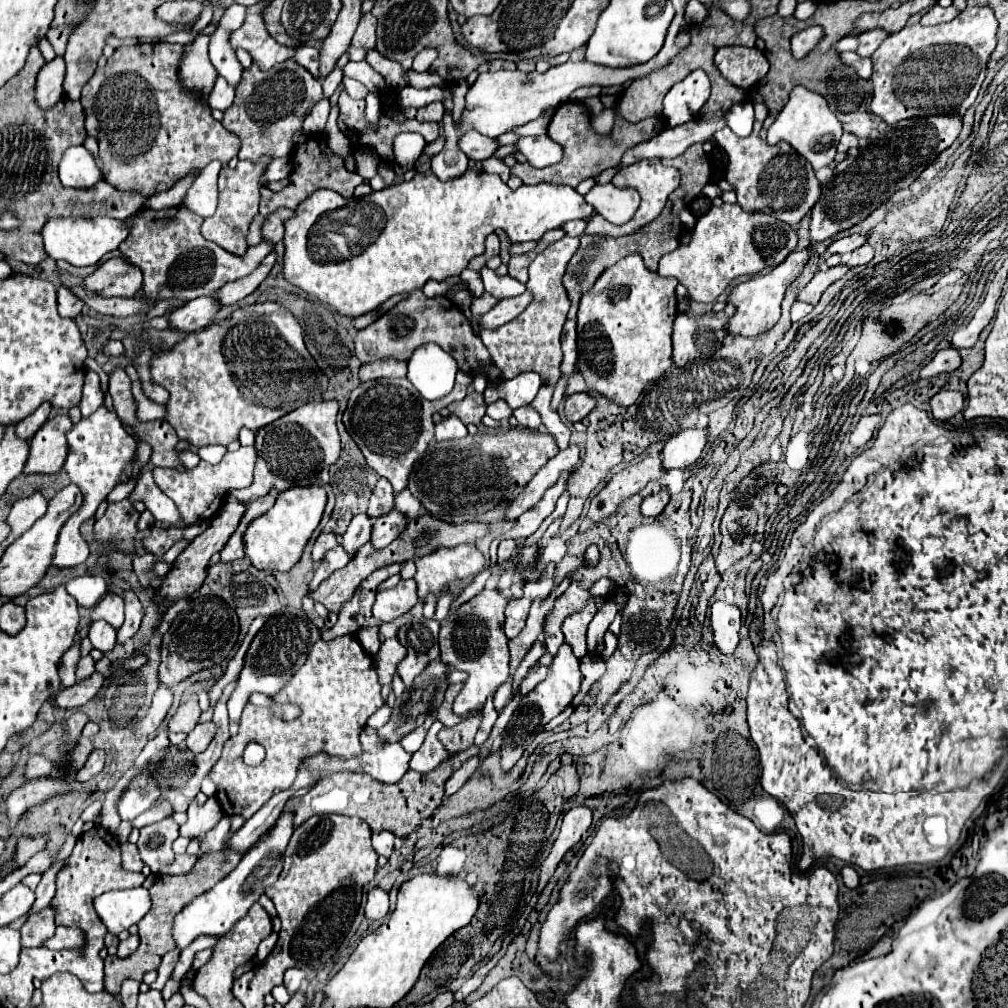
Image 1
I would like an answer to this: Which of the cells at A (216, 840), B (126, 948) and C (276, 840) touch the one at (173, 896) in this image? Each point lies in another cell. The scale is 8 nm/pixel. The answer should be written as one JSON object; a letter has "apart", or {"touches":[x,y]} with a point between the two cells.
{"A":{"touches":[210,852]},"B":{"touches":[133,952]},"C":{"touches":[199,896]}}

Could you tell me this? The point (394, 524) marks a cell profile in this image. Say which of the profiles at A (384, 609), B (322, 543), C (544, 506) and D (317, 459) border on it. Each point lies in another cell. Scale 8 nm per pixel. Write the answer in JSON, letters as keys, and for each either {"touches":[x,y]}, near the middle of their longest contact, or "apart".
{"A":"apart","B":"apart","C":"apart","D":"apart"}

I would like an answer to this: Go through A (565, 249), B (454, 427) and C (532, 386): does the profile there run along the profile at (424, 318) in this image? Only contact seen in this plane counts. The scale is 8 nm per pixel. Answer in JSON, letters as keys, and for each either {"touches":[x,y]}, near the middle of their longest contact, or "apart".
{"A":{"touches":[491,357]},"B":"apart","C":{"touches":[495,382]}}

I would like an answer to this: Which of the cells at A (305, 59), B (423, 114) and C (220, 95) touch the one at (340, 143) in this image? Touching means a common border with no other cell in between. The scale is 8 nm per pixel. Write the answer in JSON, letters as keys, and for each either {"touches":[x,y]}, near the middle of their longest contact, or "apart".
{"A":"apart","B":"apart","C":"apart"}

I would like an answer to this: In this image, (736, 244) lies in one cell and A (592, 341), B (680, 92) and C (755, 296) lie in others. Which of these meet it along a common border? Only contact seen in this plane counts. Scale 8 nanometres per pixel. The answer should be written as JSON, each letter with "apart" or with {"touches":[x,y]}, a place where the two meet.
{"A":{"touches":[668,276]},"B":"apart","C":{"touches":[772,267]}}

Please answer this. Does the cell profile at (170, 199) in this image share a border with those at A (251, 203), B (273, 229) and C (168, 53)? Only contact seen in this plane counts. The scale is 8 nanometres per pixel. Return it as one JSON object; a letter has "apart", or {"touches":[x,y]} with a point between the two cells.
{"A":"apart","B":"apart","C":{"touches":[171,187]}}

